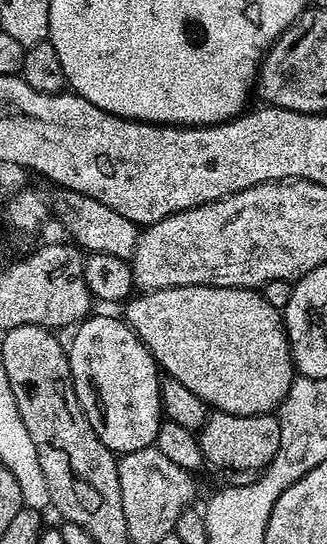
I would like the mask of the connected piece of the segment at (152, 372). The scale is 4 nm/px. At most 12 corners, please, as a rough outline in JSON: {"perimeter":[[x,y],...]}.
{"perimeter":[[92,313],[66,347],[77,400],[116,455],[155,445],[155,357]]}

